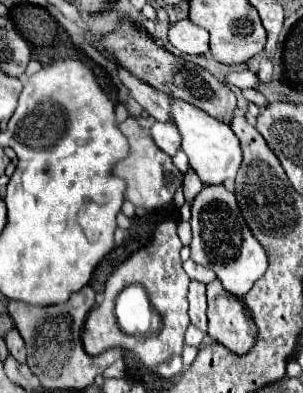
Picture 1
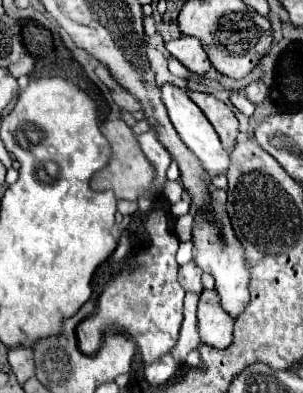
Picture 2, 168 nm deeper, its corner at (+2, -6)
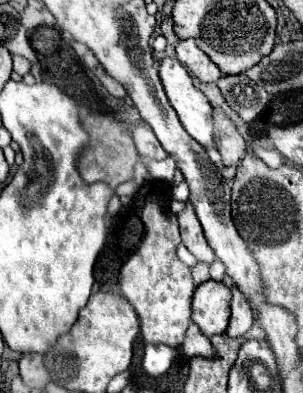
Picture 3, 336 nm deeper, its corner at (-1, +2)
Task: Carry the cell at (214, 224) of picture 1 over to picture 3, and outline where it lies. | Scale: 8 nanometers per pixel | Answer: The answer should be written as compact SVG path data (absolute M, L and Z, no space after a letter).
M226 280L230 292L232 292L232 316L230 316L230 326L226 330L228 336L242 336L250 326L252 326L252 318L254 318L254 310L250 306L250 302L246 300L246 296L240 292L238 286L234 286L230 280Z

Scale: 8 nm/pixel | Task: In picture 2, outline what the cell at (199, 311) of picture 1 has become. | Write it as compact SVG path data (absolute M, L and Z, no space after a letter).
M191 260L179 268L179 282L187 292L201 292L201 274L201 268L195 264L195 260Z

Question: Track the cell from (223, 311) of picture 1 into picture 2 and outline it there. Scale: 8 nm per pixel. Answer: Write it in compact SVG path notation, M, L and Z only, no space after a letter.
M203 290L197 306L197 328L201 344L227 348L233 342L233 318L223 312L215 290Z

